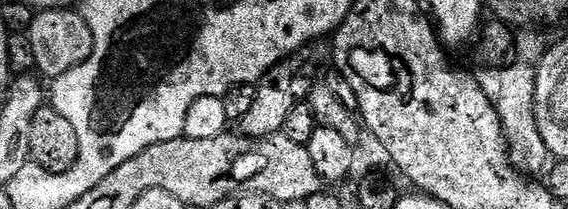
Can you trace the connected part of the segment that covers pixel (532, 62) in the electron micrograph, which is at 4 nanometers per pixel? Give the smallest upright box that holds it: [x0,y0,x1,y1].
[495,31,550,176]

